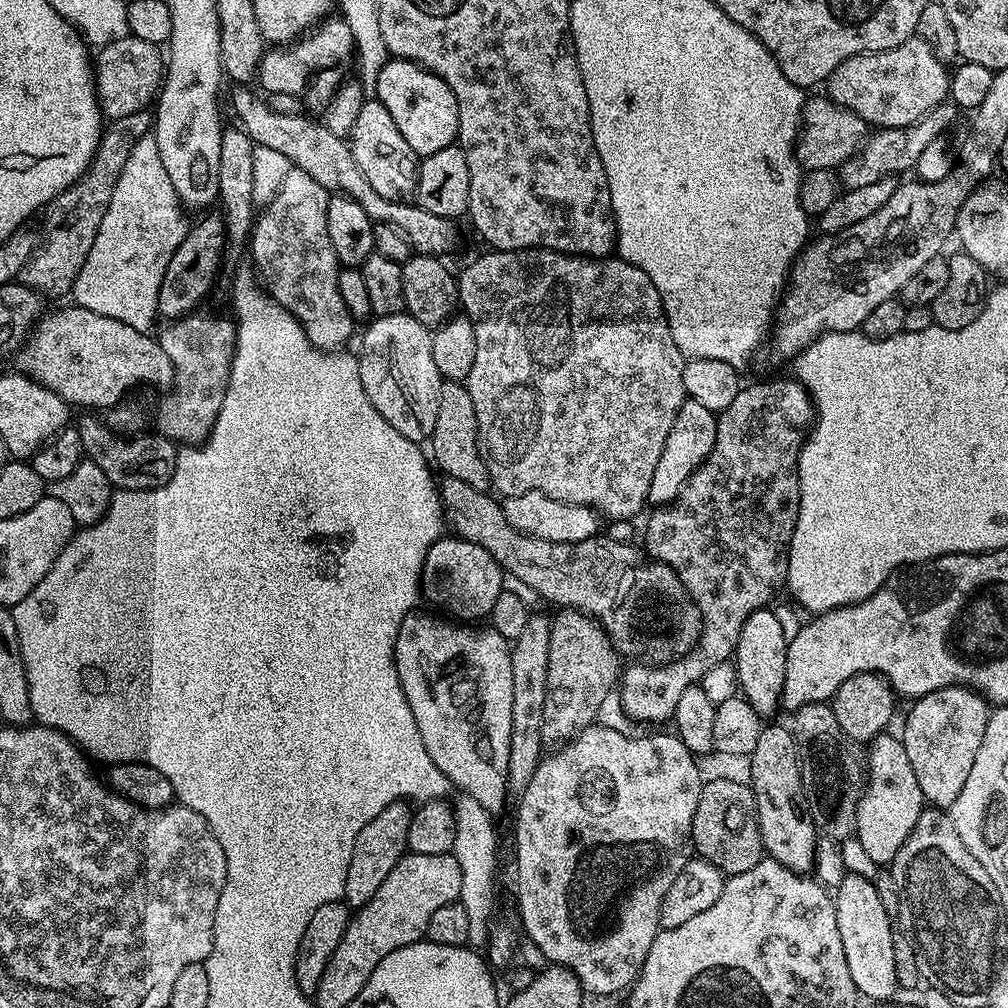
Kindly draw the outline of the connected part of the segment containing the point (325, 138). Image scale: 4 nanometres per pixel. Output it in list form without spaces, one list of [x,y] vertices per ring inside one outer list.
[[[240,86],[232,96],[232,112],[236,115],[235,123],[252,140],[253,145],[269,148],[269,153],[279,154],[292,163],[292,167],[306,170],[318,186],[322,186],[330,194],[343,194],[358,202],[362,210],[371,220],[378,224],[388,224],[397,228],[412,243],[413,253],[421,256],[443,257],[455,246],[456,228],[447,216],[430,214],[430,210],[422,210],[412,202],[387,200],[366,182],[366,174],[358,170],[358,162],[352,157],[352,145],[345,137],[330,134],[319,119],[311,120],[305,114],[278,114],[278,110],[270,110],[270,106],[252,93],[248,86]]]

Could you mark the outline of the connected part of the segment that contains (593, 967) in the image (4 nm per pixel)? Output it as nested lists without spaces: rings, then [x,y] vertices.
[[[593,722],[588,727],[583,728],[577,736],[572,737],[571,740],[559,745],[555,750],[541,759],[540,764],[534,770],[534,774],[530,778],[530,782],[526,786],[526,790],[518,797],[520,804],[516,808],[516,908],[520,911],[520,924],[524,927],[526,935],[532,939],[532,944],[541,952],[542,955],[548,959],[547,963],[552,966],[559,966],[568,968],[578,978],[580,987],[584,989],[585,993],[596,996],[612,996],[615,992],[631,989],[635,979],[639,976],[642,966],[646,962],[646,954],[650,954],[650,946],[654,942],[656,933],[661,931],[660,926],[660,907],[662,906],[662,898],[666,894],[666,890],[670,890],[670,885],[674,882],[674,878],[678,878],[682,866],[686,866],[686,862],[693,855],[694,849],[692,847],[692,823],[694,822],[694,810],[698,810],[698,798],[700,797],[700,785],[702,777],[700,777],[700,768],[696,765],[697,760],[693,753],[681,742],[679,736],[660,732],[657,736],[640,736],[635,740],[632,736],[627,736],[624,732],[619,732],[616,728],[607,728],[601,722]]]

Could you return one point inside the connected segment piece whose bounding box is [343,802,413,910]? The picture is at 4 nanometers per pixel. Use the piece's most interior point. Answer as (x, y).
(382, 844)

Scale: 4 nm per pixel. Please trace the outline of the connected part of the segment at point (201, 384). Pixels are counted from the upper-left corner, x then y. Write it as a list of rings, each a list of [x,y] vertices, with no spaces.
[[[196,310],[180,319],[173,319],[167,326],[169,328],[158,332],[158,339],[162,350],[166,352],[166,358],[170,358],[173,377],[170,391],[167,393],[168,401],[156,412],[155,431],[177,445],[196,446],[211,432],[226,392],[232,351],[236,348],[236,325],[224,316],[207,316],[202,310]]]

